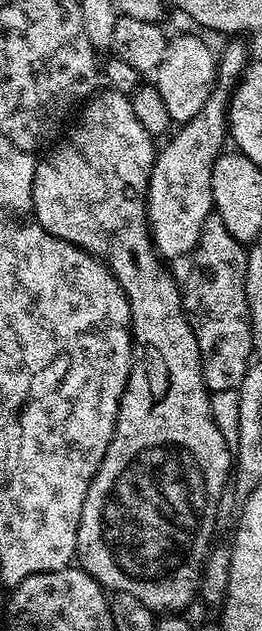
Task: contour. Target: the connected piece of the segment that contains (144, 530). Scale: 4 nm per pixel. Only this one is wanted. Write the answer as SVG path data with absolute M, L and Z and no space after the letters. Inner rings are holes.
M105 88L97 92L83 109L84 122L80 130L73 137L65 136L59 142L60 149L54 150L45 161L41 160L37 164L32 184L31 212L36 213L35 224L50 231L50 235L66 239L66 243L74 243L91 257L98 258L124 289L131 315L132 367L120 400L114 435L88 488L94 491L94 521L88 519L88 508L82 507L76 536L76 557L79 568L86 572L94 569L94 561L100 565L94 569L96 574L93 578L105 591L133 597L153 611L180 611L197 592L204 558L213 544L212 532L218 521L217 505L230 481L234 453L227 449L226 441L211 418L210 391L204 385L198 345L192 345L197 337L184 314L181 288L168 274L164 266L167 264L157 253L148 232L145 197L152 164L158 152L157 146L152 146L155 145L154 138L135 118L127 93ZM164 389L168 389L164 405L156 405L156 409L152 409L152 401L156 401ZM114 505L120 507L118 515L124 519L124 529L120 529L124 535L118 541L118 547L122 549L122 557L118 557L118 569L112 563L114 557L104 551L100 537L100 513L110 511L110 507L114 509Z

